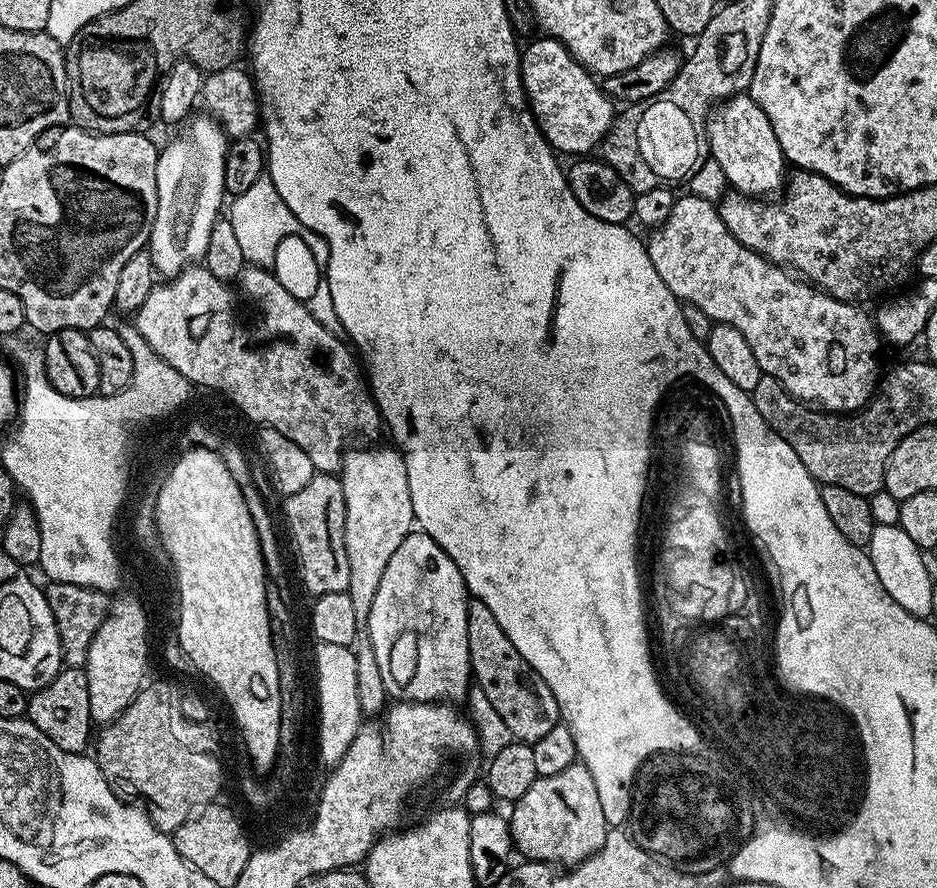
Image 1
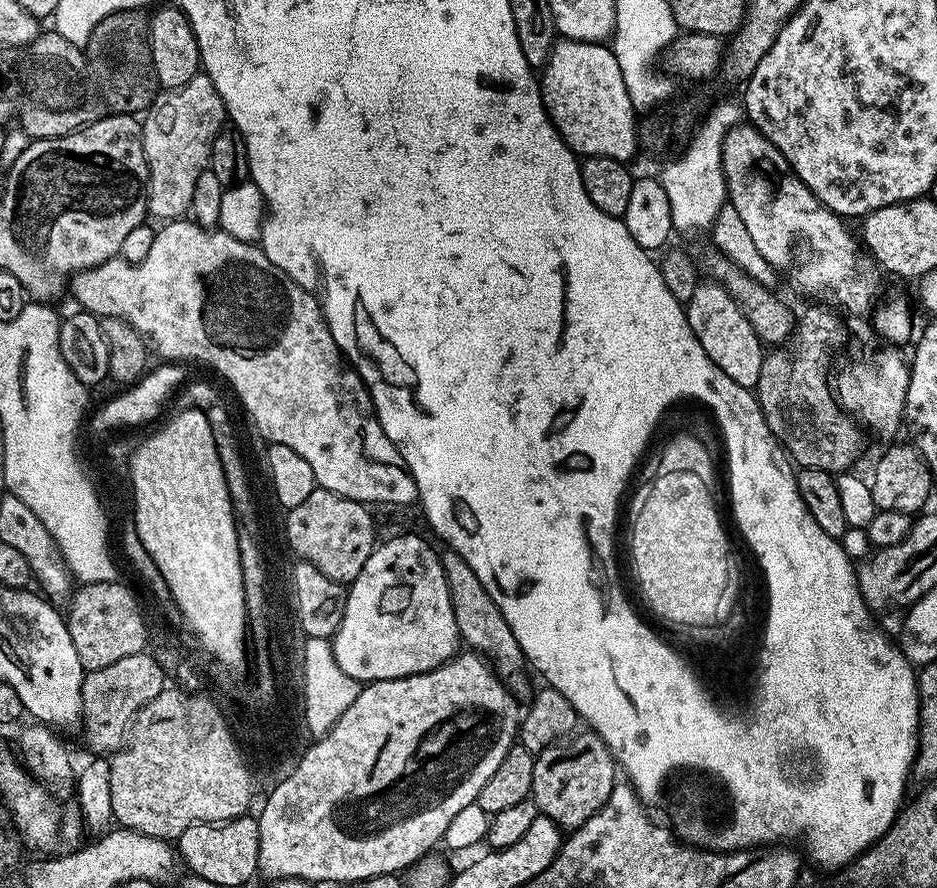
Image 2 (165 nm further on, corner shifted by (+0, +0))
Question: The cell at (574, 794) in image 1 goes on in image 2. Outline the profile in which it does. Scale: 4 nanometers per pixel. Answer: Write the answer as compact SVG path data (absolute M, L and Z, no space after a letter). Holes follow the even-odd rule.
M580 730L536 756L531 799L536 801L539 815L550 817L562 830L575 830L604 805L606 798L610 798L610 790L617 783L618 765L606 742L602 742L602 738L591 730Z

